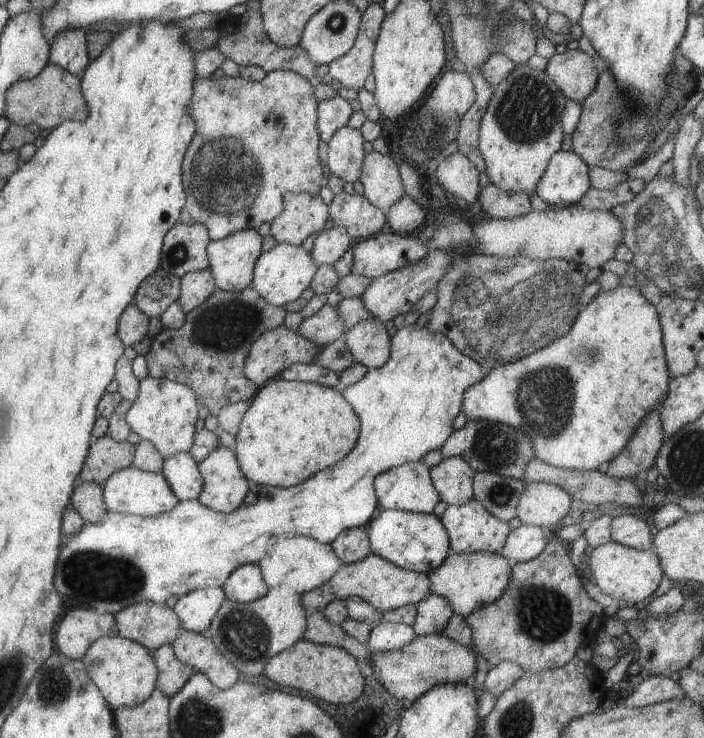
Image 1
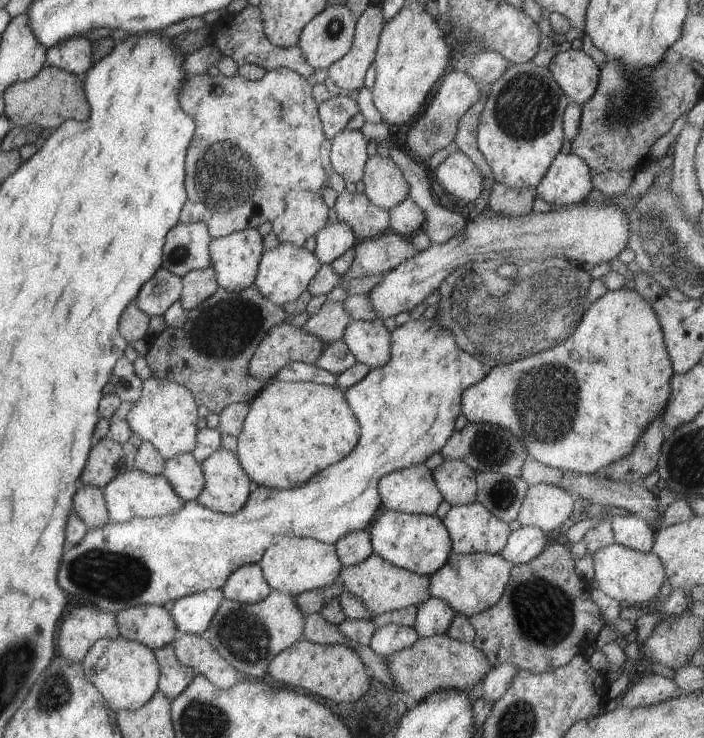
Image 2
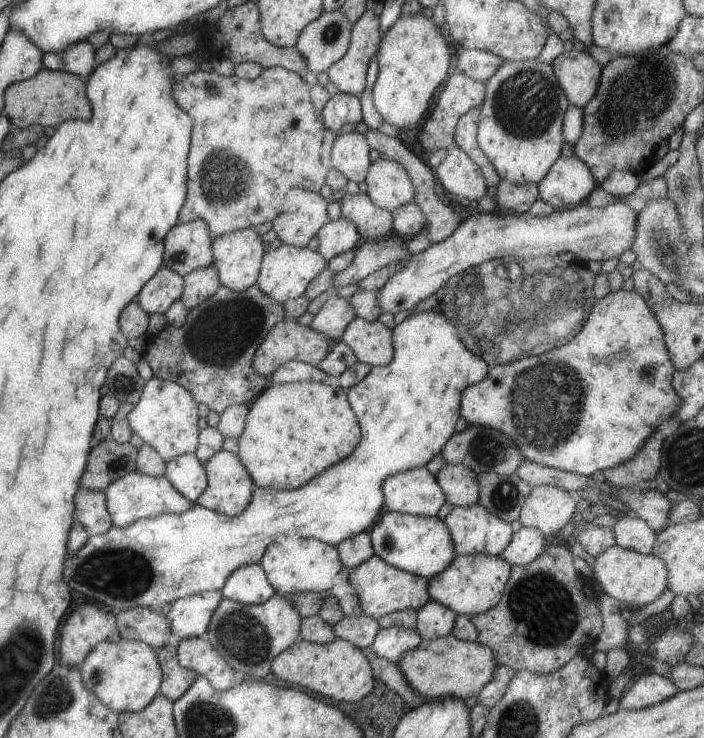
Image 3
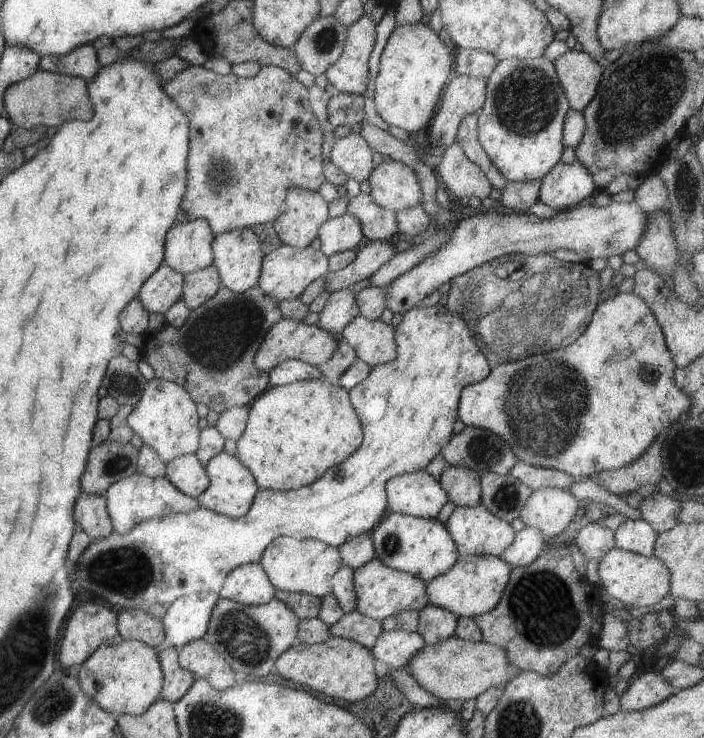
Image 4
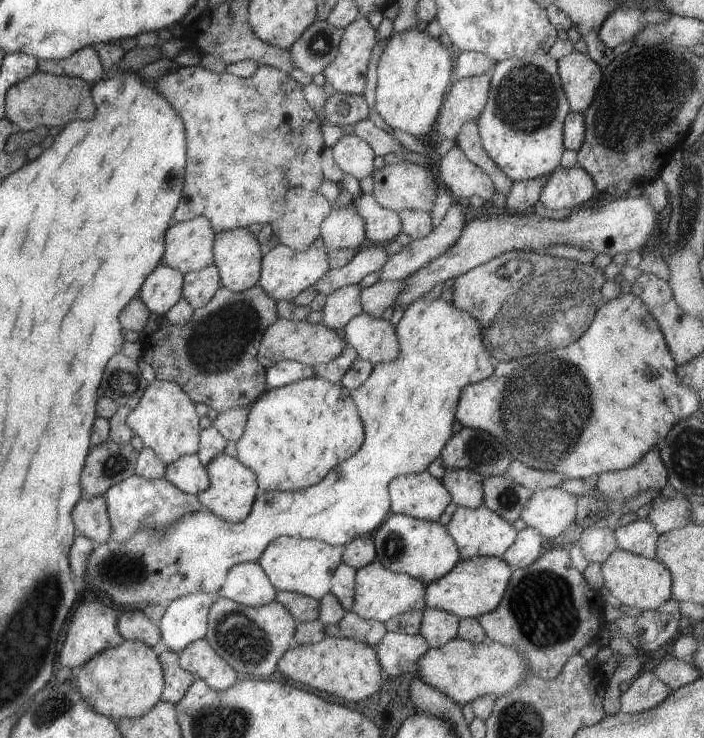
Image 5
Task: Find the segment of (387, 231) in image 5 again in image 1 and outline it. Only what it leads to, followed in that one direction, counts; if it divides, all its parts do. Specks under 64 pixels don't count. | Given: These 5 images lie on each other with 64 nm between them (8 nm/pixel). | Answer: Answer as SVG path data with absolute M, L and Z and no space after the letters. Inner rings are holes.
M339 192L328 208L333 225L345 228L354 242L375 236L387 227L386 214L372 206L364 195Z

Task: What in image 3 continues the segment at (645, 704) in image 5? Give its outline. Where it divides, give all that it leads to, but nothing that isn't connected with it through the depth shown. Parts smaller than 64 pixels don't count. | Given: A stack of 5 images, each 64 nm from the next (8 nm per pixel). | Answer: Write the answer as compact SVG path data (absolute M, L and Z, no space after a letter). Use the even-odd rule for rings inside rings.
M654 673L643 674L618 699L618 708L637 710L663 702L678 690L669 677Z

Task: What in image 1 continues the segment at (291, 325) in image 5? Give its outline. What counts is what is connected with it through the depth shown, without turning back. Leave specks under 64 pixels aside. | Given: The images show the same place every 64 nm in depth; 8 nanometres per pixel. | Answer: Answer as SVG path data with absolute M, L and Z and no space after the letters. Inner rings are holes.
M284 325L277 326L272 330L267 330L253 342L245 364L243 364L243 374L247 380L251 380L257 389L261 389L269 380L280 375L283 368L289 364L307 363L311 364L313 356L317 352L317 346L311 340L305 340L296 331L289 330Z

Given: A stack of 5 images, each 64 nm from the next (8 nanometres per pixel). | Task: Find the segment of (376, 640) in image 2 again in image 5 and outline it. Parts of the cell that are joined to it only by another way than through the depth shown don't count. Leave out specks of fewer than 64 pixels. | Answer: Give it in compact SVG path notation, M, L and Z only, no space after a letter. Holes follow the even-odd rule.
M390 631L383 634L374 648L379 665L395 680L412 671L417 660L429 650L421 634L407 635Z

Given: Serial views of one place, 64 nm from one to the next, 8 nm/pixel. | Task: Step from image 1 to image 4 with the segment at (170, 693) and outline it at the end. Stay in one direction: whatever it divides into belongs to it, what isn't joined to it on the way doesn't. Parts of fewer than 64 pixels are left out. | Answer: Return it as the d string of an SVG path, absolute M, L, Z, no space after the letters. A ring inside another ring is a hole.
M169 646L157 653L162 670L160 698L170 703L181 698L195 680L194 674L179 666L178 651L177 648Z

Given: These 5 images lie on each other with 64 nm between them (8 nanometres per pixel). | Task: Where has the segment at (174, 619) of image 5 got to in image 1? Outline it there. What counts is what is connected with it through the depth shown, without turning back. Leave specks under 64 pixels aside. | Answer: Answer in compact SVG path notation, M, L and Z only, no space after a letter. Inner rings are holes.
M220 587L199 588L179 597L172 610L183 631L202 634L225 600Z

